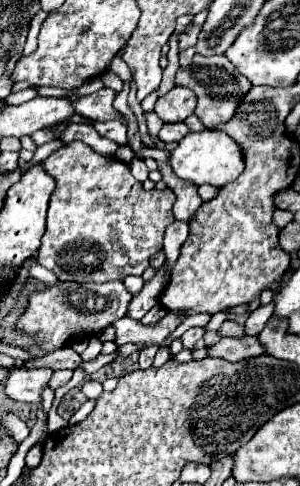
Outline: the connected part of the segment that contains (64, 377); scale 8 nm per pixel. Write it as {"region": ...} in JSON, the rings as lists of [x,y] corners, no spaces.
{"region":[[[56,370],[49,382],[49,387],[57,389],[68,383],[73,376],[73,370]]]}

